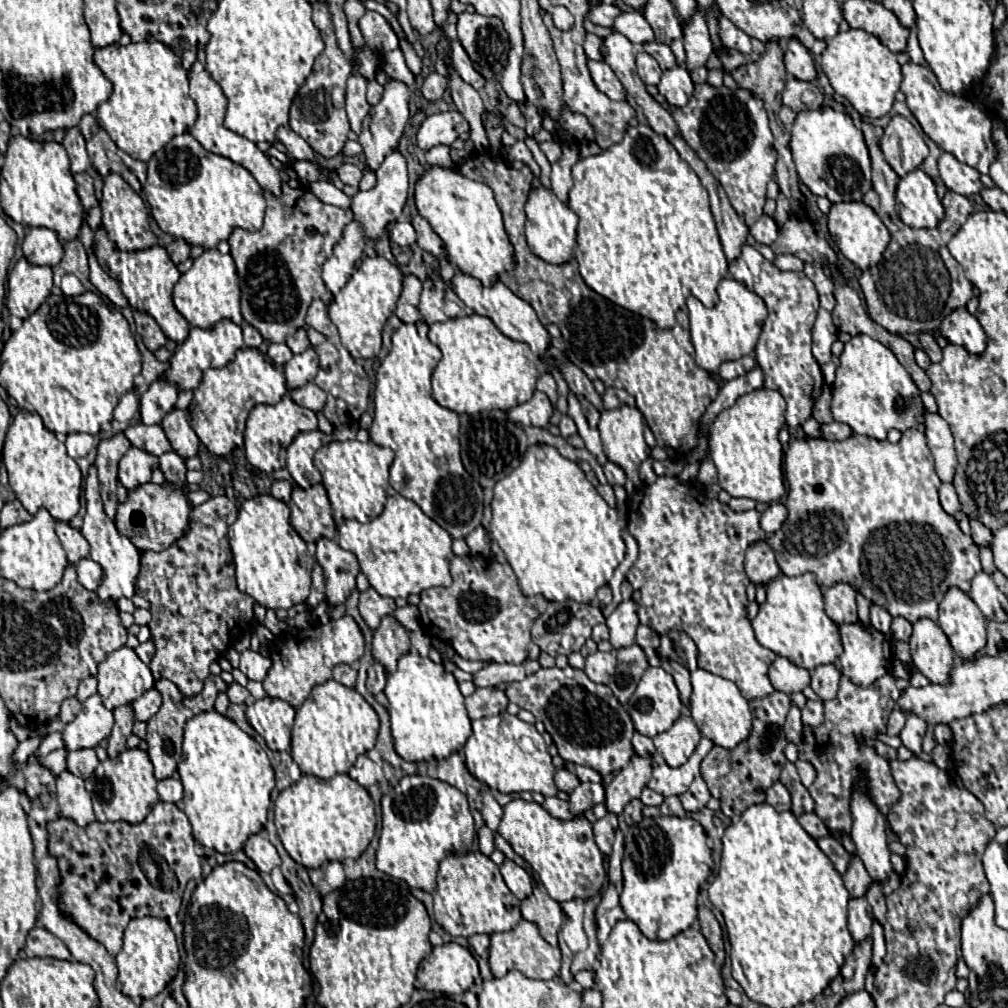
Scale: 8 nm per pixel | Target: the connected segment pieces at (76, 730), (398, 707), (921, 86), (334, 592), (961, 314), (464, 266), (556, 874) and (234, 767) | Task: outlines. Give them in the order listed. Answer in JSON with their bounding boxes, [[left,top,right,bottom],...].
[[62,694,114,750],[384,652,472,762],[900,60,996,174],[316,540,360,608],[940,308,986,356],[416,168,516,286],[498,798,606,902],[178,710,276,854]]

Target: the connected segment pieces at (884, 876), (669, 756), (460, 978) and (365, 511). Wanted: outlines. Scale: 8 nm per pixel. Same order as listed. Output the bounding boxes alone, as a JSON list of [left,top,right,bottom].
[[850,790,892,884],[654,714,702,768],[418,942,478,996],[314,442,394,522]]

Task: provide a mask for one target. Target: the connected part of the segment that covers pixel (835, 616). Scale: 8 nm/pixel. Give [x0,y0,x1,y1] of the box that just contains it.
[824,584,856,624]

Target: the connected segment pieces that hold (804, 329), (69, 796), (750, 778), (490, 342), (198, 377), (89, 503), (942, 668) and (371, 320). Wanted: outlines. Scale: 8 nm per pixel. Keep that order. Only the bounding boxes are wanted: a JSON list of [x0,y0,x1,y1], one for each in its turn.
[[728,246,822,428],[56,770,94,826],[700,692,790,820],[428,314,540,414],[164,320,244,392],[80,466,140,602],[910,620,954,684],[328,256,404,358]]

